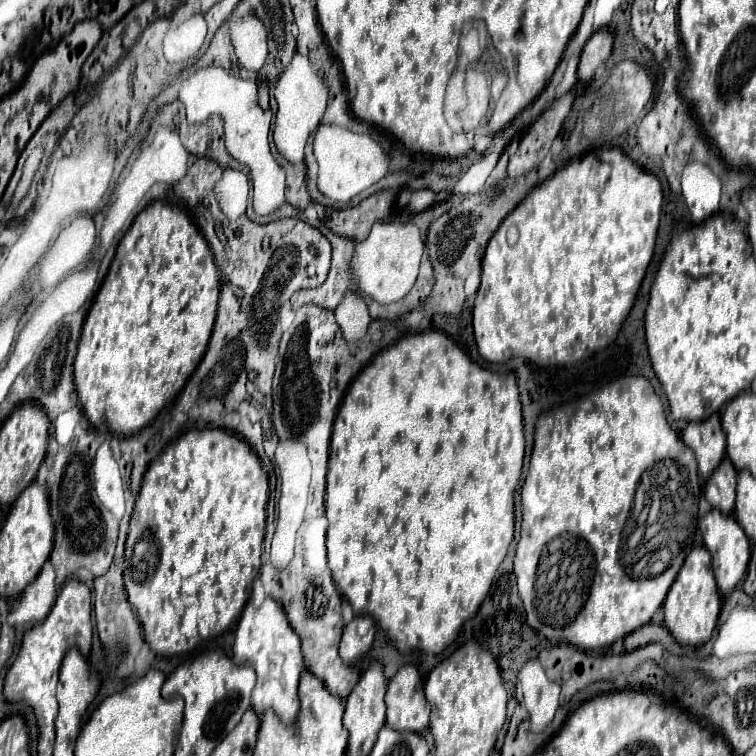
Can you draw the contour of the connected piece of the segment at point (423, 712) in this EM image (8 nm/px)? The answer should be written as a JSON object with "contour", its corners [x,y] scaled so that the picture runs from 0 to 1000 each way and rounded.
{"contour":[[[533,881],[512,910],[512,960],[536,968],[560,968],[567,960],[570,934],[560,918],[560,899],[549,881]]]}

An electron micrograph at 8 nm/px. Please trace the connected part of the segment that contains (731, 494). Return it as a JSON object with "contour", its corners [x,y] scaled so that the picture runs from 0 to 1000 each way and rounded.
{"contour":[[[959,606],[946,627],[935,635],[930,651],[933,659],[943,667],[943,672],[954,675],[956,680],[970,680],[972,675],[972,643],[975,643],[975,622]]]}

